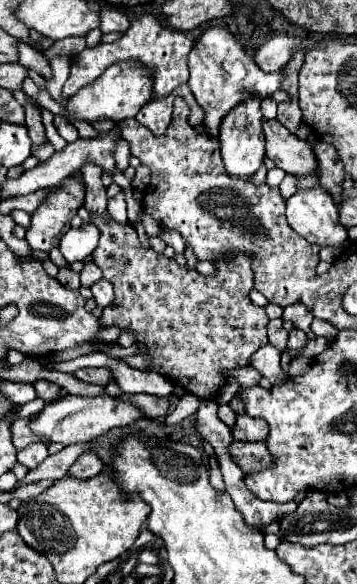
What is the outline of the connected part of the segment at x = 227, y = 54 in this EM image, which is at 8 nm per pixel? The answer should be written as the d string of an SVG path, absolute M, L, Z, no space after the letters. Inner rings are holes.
M211 27L207 29L201 39L195 43L193 51L189 53L189 89L193 91L199 107L203 109L205 117L203 117L203 131L209 137L217 137L219 135L219 127L223 117L237 107L237 103L243 103L245 99L265 99L271 97L281 83L285 81L285 73L275 71L275 73L265 73L259 69L259 65L255 63L253 57L249 57L243 47L237 43L237 39L227 33L221 27Z

